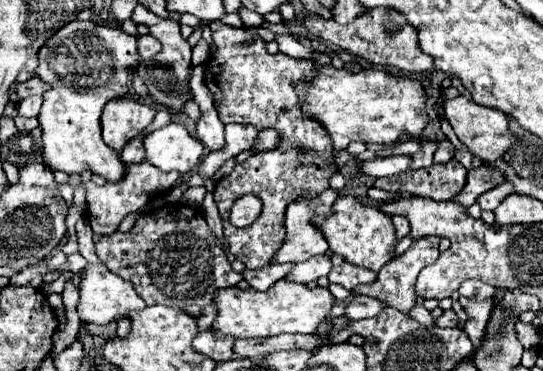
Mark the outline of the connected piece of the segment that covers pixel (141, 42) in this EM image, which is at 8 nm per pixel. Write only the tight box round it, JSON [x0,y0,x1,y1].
[138,35,162,59]

